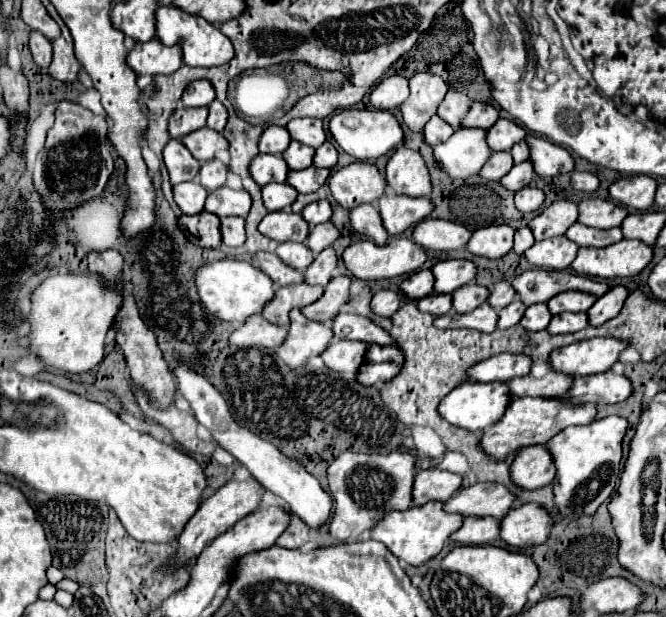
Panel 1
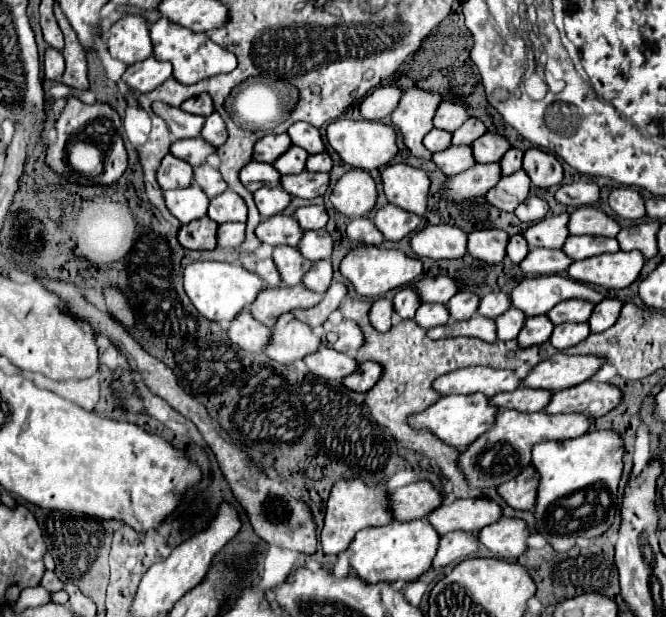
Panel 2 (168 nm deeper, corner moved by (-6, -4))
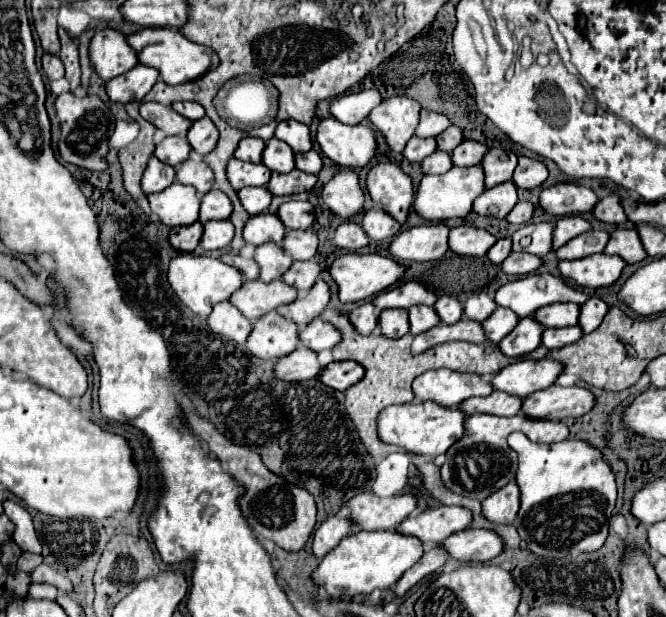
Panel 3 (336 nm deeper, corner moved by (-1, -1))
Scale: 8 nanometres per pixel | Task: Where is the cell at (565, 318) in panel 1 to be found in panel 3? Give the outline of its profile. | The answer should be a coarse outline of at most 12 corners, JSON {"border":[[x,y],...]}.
{"border":[[580,326],[544,330],[548,350],[574,344],[582,336]]}

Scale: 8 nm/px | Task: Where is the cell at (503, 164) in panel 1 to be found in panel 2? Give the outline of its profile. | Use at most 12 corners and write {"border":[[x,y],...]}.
{"border":[[477,163],[453,175],[445,197],[485,195],[501,179],[499,163]]}

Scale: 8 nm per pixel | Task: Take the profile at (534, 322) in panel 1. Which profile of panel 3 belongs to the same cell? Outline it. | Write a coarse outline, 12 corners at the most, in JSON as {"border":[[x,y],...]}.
{"border":[[528,316],[500,340],[508,358],[540,346],[544,328]]}

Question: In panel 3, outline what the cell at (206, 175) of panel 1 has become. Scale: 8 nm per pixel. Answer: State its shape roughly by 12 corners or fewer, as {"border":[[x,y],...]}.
{"border":[[188,158],[176,166],[176,182],[204,196],[214,174],[204,162]]}

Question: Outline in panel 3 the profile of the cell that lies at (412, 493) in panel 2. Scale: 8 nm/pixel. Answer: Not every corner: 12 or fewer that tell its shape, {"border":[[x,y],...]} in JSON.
{"border":[[412,494],[350,498],[352,526],[396,530],[416,508]]}

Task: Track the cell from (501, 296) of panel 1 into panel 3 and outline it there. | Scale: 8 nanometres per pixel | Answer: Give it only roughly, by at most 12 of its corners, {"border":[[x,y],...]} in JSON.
{"border":[[474,292],[464,318],[484,322],[496,308],[486,292]]}

